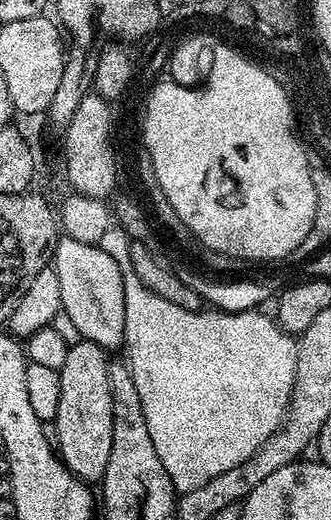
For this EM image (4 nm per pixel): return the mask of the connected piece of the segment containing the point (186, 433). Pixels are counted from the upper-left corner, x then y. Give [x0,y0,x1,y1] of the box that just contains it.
[97,226,299,494]

